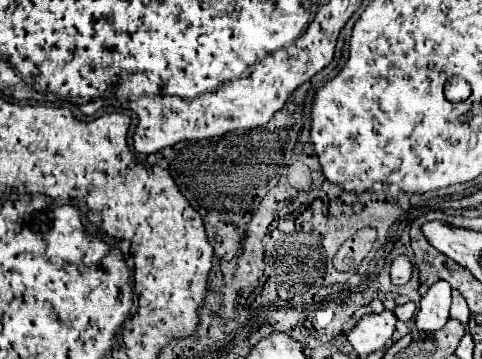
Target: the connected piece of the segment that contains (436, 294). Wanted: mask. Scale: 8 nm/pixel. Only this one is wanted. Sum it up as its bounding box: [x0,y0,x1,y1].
[415,281,451,333]

